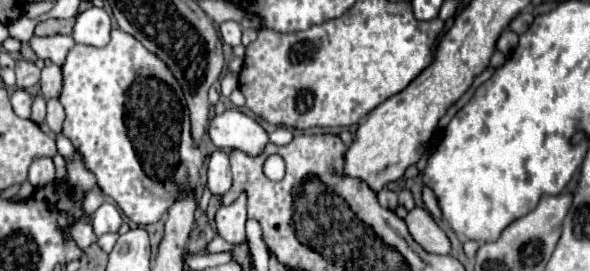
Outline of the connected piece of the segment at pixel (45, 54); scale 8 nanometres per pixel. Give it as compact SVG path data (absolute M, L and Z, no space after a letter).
M52 35L52 37L32 37L30 47L38 59L50 59L56 65L64 65L68 51L76 45L72 35Z

